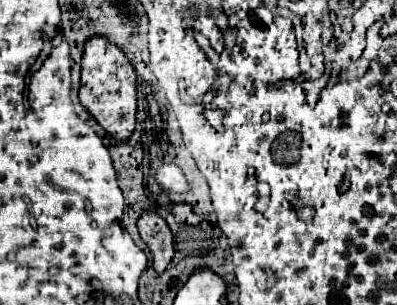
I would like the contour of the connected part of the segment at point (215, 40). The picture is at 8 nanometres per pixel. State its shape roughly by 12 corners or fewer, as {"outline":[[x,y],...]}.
{"outline":[[196,28],[200,32],[209,39],[213,49],[223,50],[225,47],[220,33],[215,28]]}

